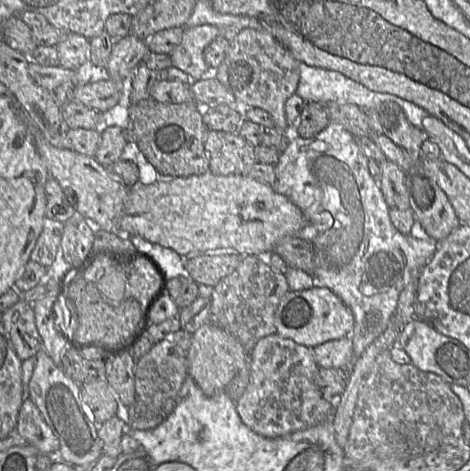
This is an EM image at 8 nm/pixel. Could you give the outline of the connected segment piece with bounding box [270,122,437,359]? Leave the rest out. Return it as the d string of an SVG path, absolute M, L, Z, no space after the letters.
M330 122L315 137L297 137L288 144L275 165L276 180L270 185L276 193L297 206L307 220L307 224L295 236L312 242L315 248L316 268L312 274L314 287L330 289L354 315L355 326L350 338L355 359L361 357L366 348L386 329L396 313L399 295L410 275L421 274L437 244L437 240L419 228L417 221L409 235L400 233L393 226L389 217L390 207L383 197L378 180L369 172L368 160L357 139L341 124Z

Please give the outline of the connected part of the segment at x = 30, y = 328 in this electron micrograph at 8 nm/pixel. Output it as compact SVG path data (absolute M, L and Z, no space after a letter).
M23 299L2 313L1 322L21 361L35 356L43 348L32 306Z

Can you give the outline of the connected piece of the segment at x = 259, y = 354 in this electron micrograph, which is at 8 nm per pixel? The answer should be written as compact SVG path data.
M275 333L256 344L250 352L250 359L250 382L237 401L237 411L251 430L274 439L334 419L335 409L317 385L320 367L312 348Z

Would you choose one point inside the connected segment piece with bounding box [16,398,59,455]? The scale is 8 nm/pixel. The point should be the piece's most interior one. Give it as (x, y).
(31, 426)

